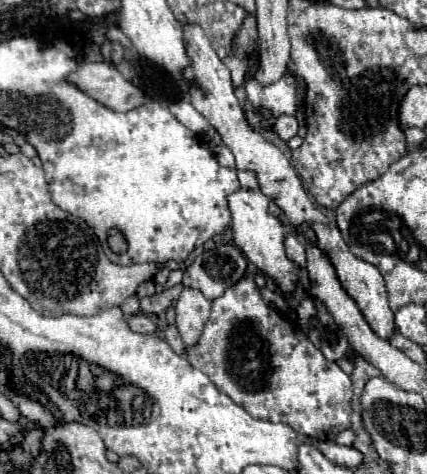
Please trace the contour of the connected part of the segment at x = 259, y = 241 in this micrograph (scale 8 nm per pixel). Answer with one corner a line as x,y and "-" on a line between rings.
239,188
237,192
227,196
227,202
229,202
229,210
231,210
233,242
245,252
249,262
253,262
267,276
271,276
281,286
283,292
291,292
295,288
299,268
293,266
293,262
289,262
289,258
285,256
283,242
285,242
287,228
277,216
269,214
269,198
261,190

